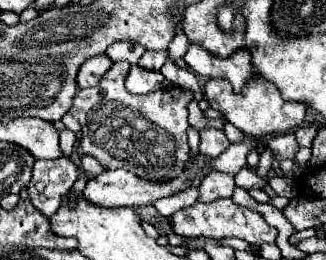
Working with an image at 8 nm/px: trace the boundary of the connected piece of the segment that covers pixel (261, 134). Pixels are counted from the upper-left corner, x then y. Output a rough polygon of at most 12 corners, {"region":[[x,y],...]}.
{"region":[[254,73],[238,95],[208,79],[210,107],[244,135],[268,139],[304,123],[306,103],[284,101]]}

